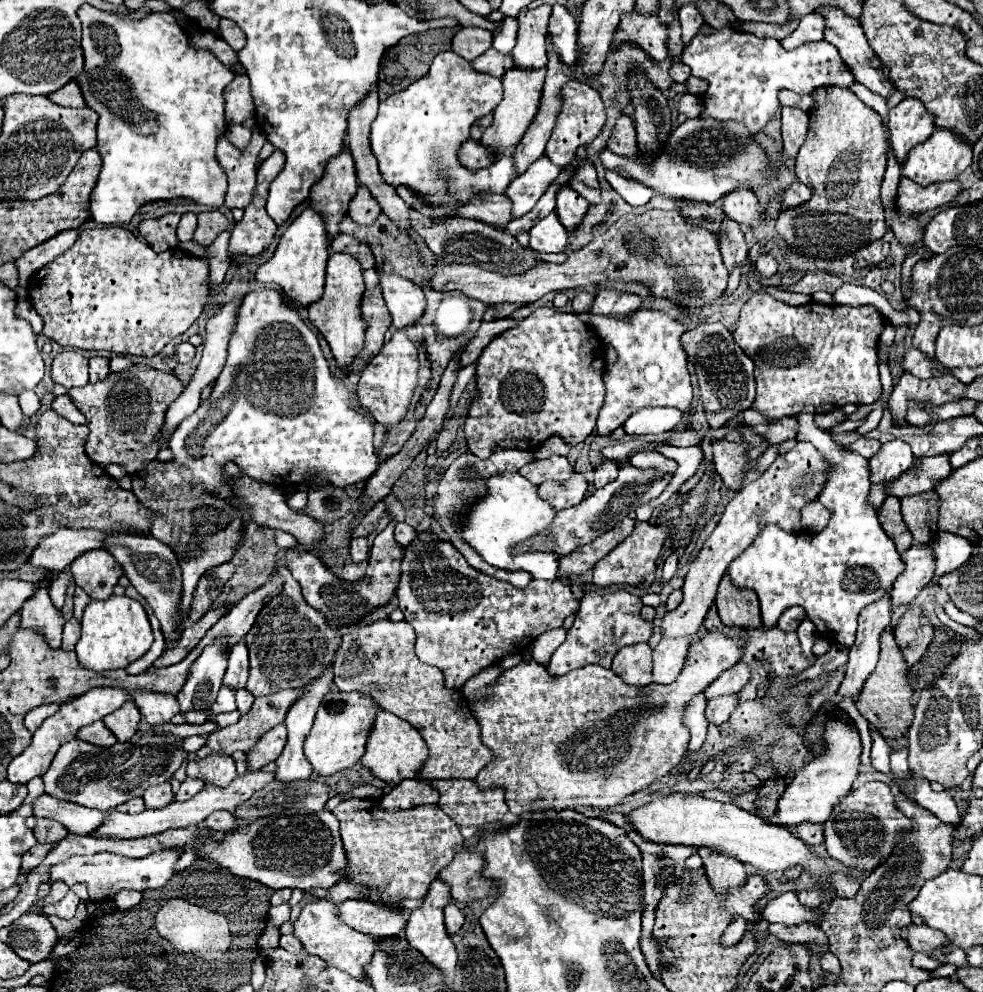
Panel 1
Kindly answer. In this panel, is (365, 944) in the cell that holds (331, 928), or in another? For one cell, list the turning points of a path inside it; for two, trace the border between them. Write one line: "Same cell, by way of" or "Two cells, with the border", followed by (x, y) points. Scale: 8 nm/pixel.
Same cell, by way of (348, 939)

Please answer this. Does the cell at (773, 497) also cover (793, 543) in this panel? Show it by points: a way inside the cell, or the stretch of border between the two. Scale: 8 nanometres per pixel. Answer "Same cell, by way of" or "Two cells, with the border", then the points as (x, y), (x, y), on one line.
Two cells, with the border (739, 556), (749, 546), (749, 543), (756, 539), (757, 533), (760, 533), (760, 530), (766, 524), (777, 524), (782, 530), (795, 533), (803, 529)

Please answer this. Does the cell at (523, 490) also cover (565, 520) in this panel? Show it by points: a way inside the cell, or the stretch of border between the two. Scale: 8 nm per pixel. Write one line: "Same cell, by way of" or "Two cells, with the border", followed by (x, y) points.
Two cells, with the border (529, 544), (531, 539), (535, 539), (537, 535), (552, 527), (557, 511)

